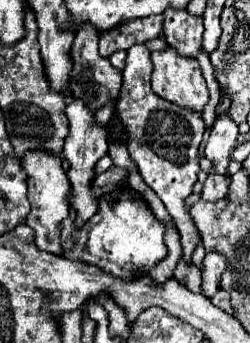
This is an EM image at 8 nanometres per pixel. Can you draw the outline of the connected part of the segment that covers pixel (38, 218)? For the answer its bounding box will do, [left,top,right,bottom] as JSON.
[23,153,69,255]

